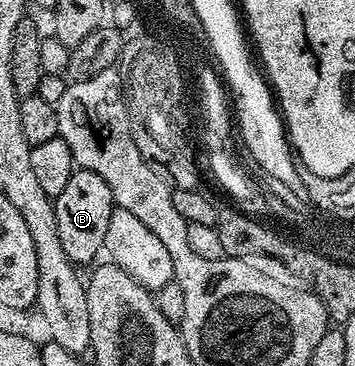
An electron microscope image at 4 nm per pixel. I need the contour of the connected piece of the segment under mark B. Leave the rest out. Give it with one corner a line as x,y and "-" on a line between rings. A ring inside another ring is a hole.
76,167
69,183
65,185
65,190
61,190
61,194
54,197
53,203
57,234
61,234
61,246
65,246
65,254
75,266
91,263
94,265
95,255
104,251
105,230
109,230
109,218
116,210
109,182
105,182
101,174
93,174
93,170

